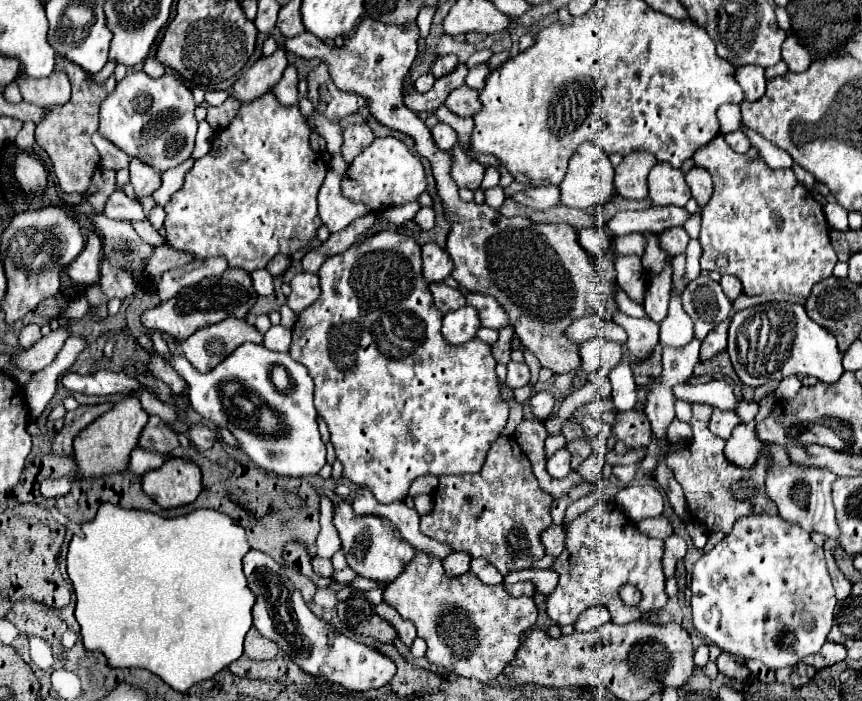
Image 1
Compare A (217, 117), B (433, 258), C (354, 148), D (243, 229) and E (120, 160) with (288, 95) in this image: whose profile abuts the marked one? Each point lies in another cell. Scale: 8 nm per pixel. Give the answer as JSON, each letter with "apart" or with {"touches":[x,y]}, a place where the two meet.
{"A":"apart","B":"apart","C":"apart","D":{"touches":[281,102]},"E":"apart"}

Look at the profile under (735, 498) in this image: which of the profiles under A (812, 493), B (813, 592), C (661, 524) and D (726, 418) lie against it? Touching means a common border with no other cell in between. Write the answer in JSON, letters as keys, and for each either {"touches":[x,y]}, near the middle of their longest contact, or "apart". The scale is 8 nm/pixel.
{"A":{"touches":[767,492]},"B":{"touches":[750,515]},"C":"apart","D":{"touches":[711,431]}}

